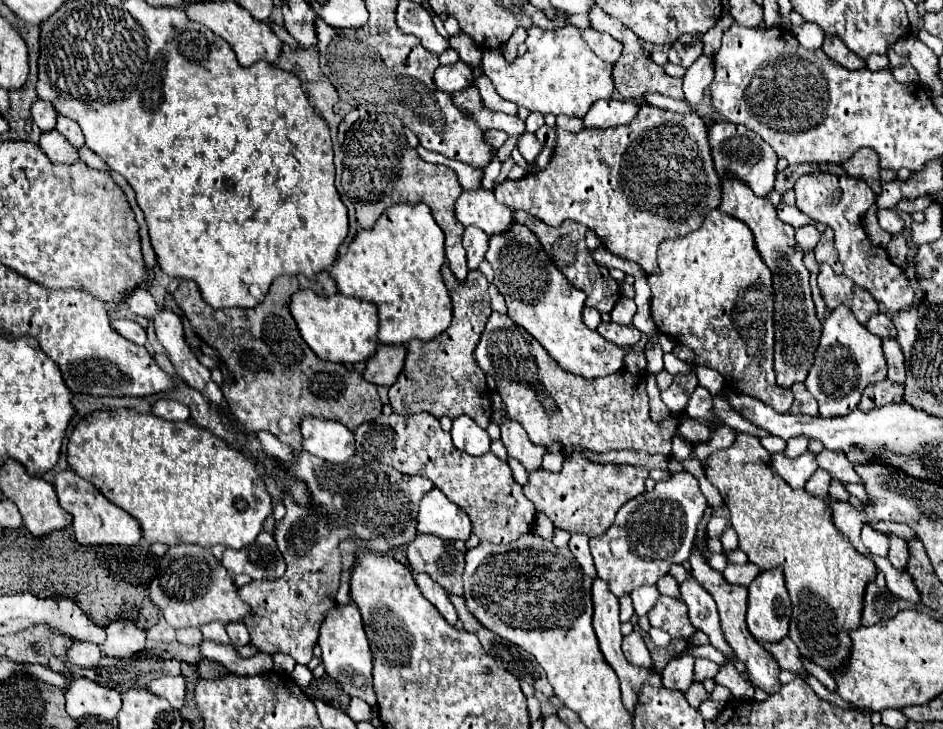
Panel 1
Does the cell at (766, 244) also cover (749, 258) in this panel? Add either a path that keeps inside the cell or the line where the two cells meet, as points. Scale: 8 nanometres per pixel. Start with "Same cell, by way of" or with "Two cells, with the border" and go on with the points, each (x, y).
Two cells, with the border (718, 209), (741, 220), (750, 228), (754, 235), (756, 250), (760, 253), (760, 258), (762, 258), (764, 264), (772, 272), (774, 334)

